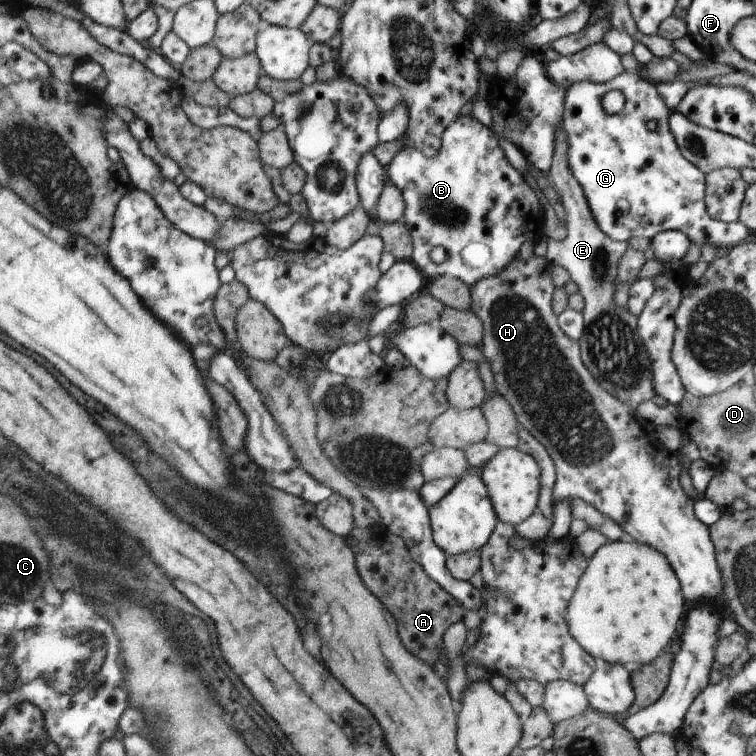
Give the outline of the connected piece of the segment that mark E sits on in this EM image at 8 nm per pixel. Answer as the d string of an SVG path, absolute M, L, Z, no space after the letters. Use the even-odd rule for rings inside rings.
M563 130L557 131L553 168L549 168L547 174L551 180L551 185L559 194L563 210L565 210L564 225L567 236L559 241L549 238L546 241L544 256L545 259L551 260L553 265L561 266L567 271L569 279L577 286L577 293L583 298L584 306L580 312L583 331L577 341L580 345L580 360L587 366L587 370L592 374L593 378L612 396L615 396L617 400L625 401L625 404L629 404L629 412L633 412L633 416L636 416L637 404L643 402L643 400L653 399L655 388L653 388L653 380L651 380L651 358L649 358L649 352L647 352L645 344L641 342L641 338L637 333L638 317L633 316L627 308L617 306L613 302L617 266L620 264L620 256L629 248L629 245L626 241L610 240L596 224L591 209L588 208L587 197L584 196L584 191L577 184L576 178L572 176L572 172L568 168L568 137L565 136Z

